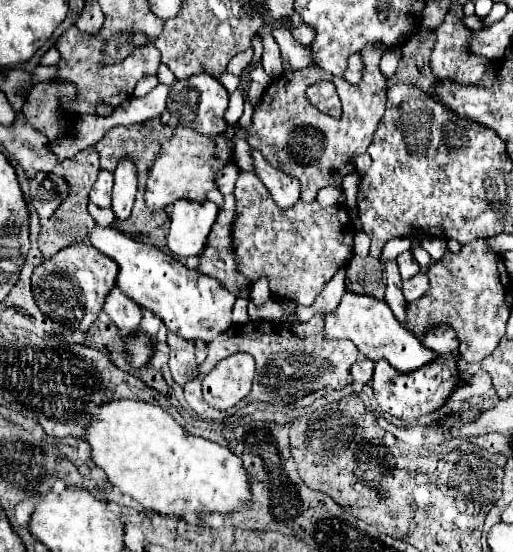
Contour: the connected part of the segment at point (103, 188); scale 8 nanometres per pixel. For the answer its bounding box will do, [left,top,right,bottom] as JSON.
[89,170,113,208]

